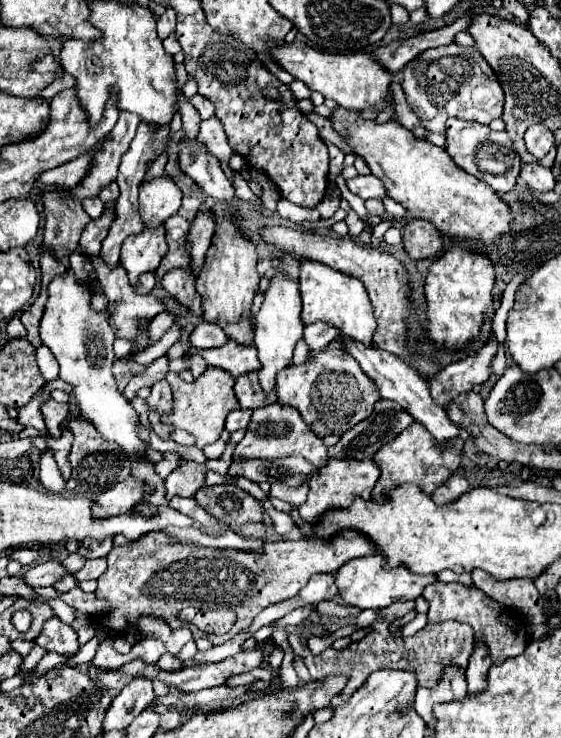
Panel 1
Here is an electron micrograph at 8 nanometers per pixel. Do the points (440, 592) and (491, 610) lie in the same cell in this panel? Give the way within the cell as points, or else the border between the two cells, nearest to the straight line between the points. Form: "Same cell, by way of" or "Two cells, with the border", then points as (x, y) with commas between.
Same cell, by way of (453, 605), (465, 608)

